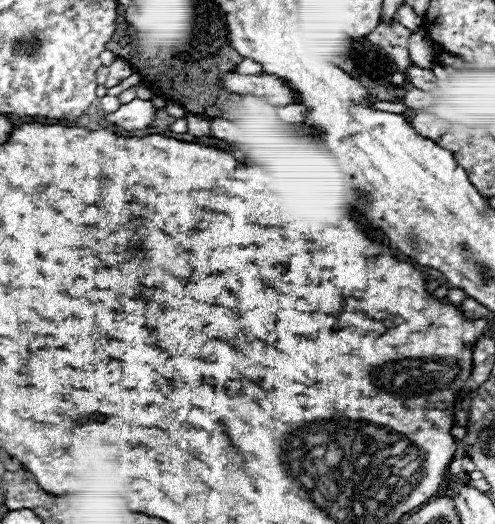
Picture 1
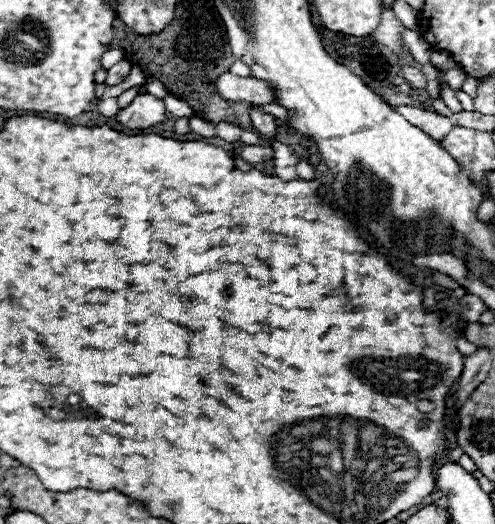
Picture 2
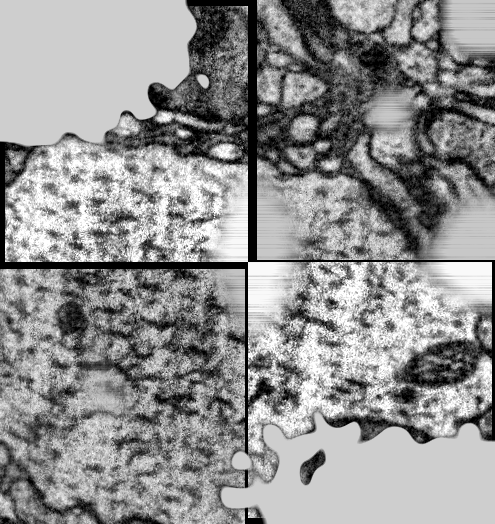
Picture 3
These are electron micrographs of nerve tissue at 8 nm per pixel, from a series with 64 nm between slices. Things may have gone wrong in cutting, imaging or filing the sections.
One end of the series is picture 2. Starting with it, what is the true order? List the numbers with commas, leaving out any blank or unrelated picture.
2, 1, 3

